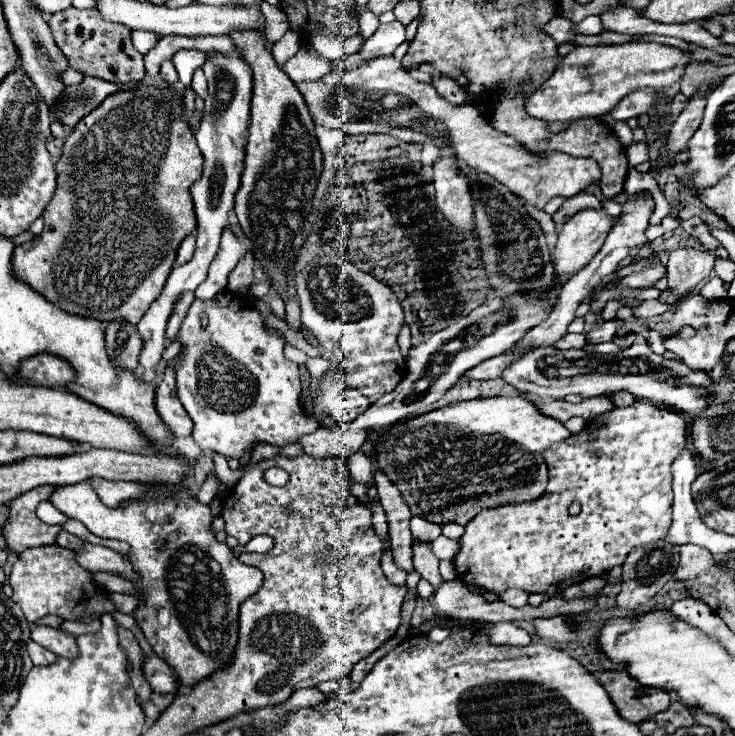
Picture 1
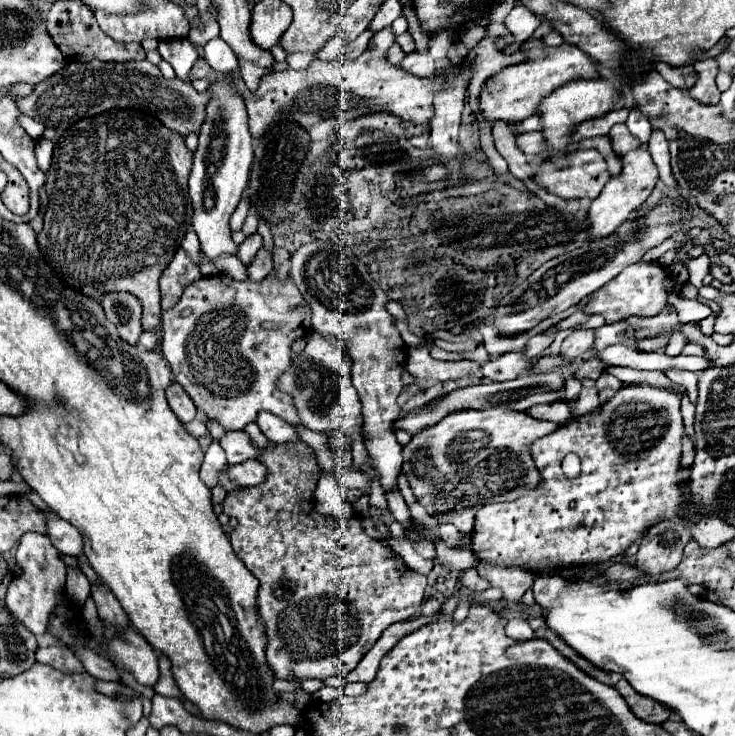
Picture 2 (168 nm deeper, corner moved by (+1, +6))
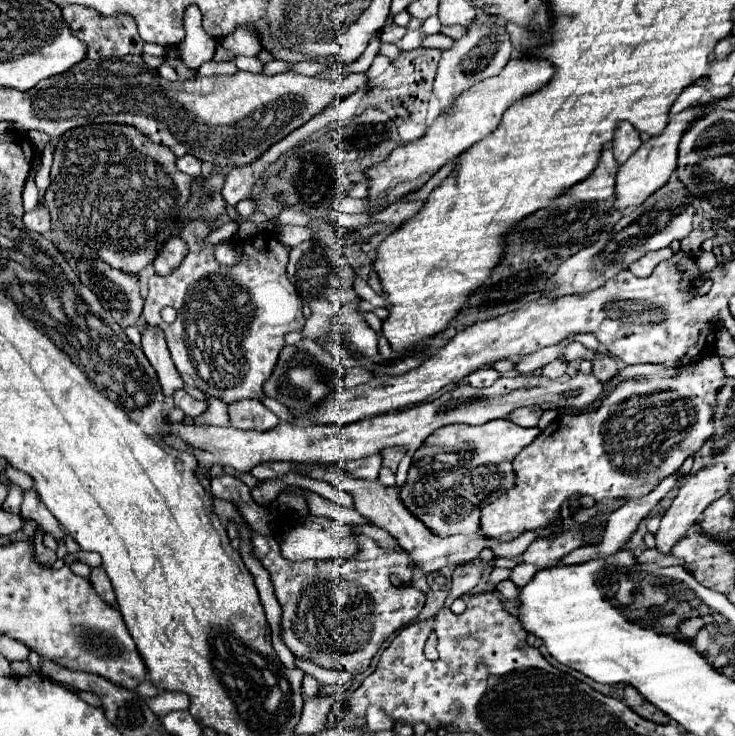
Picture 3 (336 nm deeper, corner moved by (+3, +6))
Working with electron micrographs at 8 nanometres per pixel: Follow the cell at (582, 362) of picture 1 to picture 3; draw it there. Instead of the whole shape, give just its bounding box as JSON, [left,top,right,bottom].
[468,367,498,387]

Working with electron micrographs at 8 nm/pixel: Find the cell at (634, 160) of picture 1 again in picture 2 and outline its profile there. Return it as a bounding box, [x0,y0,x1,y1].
[588,149,658,239]

